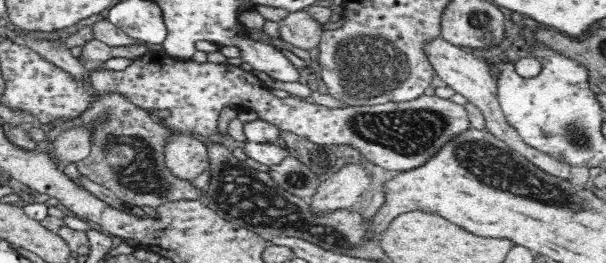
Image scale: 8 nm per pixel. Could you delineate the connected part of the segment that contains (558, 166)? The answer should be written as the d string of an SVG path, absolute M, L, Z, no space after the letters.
M437 37L425 45L426 55L430 64L433 65L437 74L439 83L450 86L455 92L468 98L486 118L486 130L494 134L499 140L508 144L516 153L524 156L529 162L538 166L543 172L552 174L565 180L570 179L571 165L563 162L546 152L541 152L532 146L529 146L519 136L519 133L509 124L504 117L504 112L498 101L498 77L494 71L493 65L483 59L477 58L471 53L467 53L461 47L455 46L450 42Z

